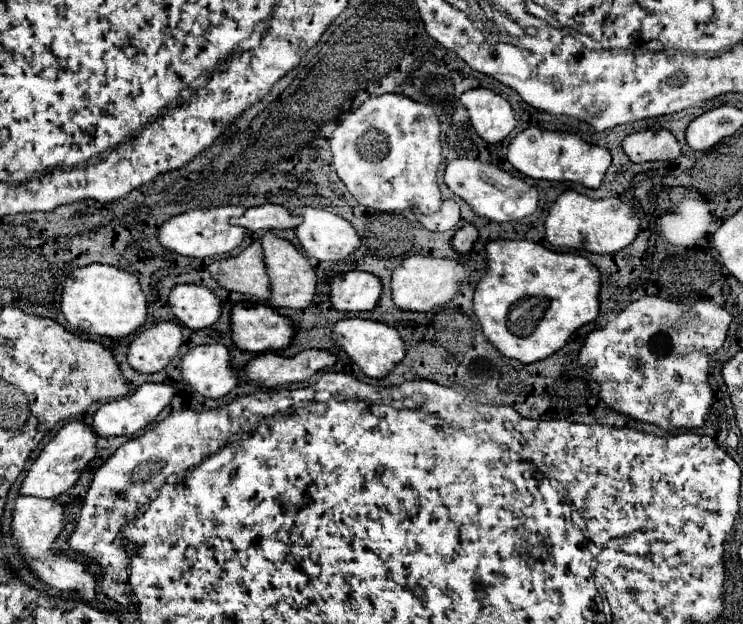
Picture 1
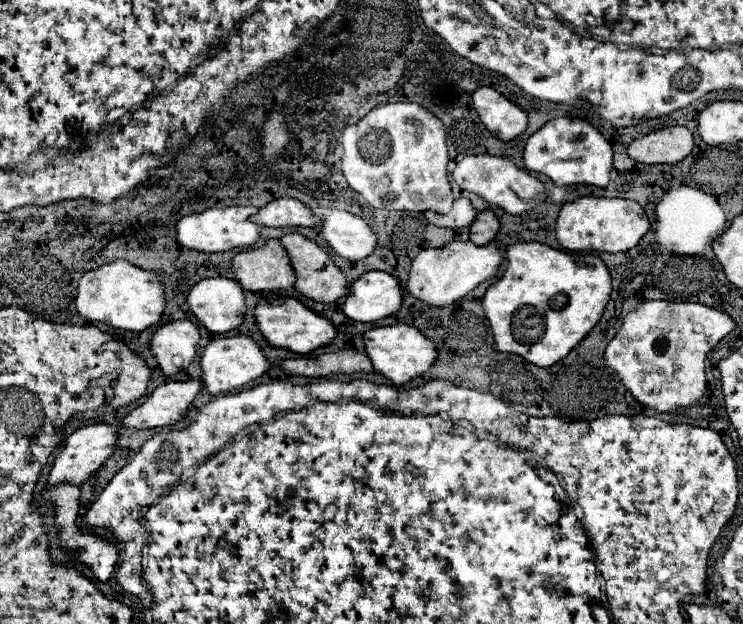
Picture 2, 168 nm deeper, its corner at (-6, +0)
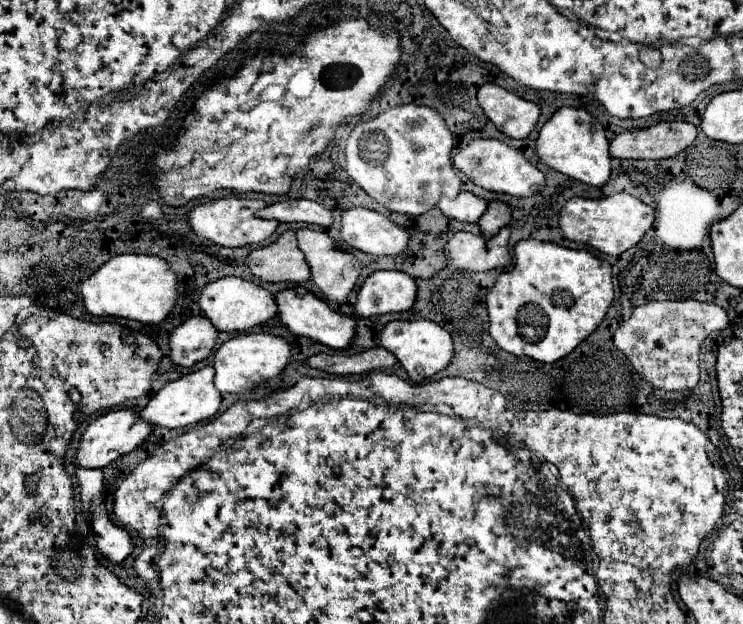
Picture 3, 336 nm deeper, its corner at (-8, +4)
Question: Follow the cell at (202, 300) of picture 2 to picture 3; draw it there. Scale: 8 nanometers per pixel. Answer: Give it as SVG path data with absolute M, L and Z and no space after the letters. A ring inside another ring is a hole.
M224 276L220 280L208 282L202 288L198 304L202 312L210 318L210 322L216 326L216 330L220 332L246 332L252 326L258 326L268 318L276 316L274 296L266 292L262 286L258 286L256 282L248 282L236 276Z

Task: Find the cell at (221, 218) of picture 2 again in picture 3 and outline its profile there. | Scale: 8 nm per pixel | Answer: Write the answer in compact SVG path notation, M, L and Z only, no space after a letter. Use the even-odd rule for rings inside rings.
M226 196L226 198L214 200L214 202L196 206L188 214L188 224L190 224L194 234L198 234L198 236L202 236L206 240L212 240L218 246L238 248L238 246L248 246L248 244L260 244L268 236L272 236L272 232L278 226L276 220L262 220L262 218L256 216L256 212L262 210L264 206L266 206L266 202L262 202L262 200Z

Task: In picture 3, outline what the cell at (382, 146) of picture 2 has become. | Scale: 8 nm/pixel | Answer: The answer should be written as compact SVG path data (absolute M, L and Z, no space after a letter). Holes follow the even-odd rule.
M400 104L356 124L346 142L346 172L388 210L420 216L432 210L440 196L456 198L460 192L462 180L450 160L452 146L452 134L434 108Z

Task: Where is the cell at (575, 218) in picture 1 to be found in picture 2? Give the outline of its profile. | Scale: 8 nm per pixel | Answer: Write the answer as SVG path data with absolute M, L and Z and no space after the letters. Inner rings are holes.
M584 196L564 204L556 220L556 238L560 246L574 252L582 250L610 252L610 254L628 252L640 242L640 238L648 230L650 230L650 220L644 214L642 206L634 200L622 200L622 198Z

